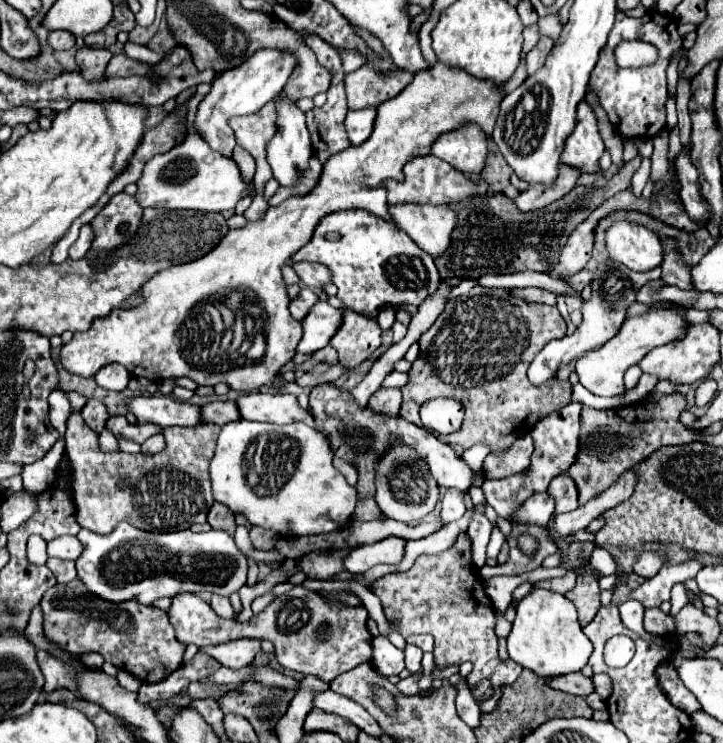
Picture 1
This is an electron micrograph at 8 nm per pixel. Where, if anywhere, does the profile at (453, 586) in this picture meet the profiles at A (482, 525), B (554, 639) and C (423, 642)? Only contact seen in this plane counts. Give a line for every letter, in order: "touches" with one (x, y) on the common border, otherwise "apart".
A: touches (470, 550)
B: touches (516, 663)
C: touches (429, 634)

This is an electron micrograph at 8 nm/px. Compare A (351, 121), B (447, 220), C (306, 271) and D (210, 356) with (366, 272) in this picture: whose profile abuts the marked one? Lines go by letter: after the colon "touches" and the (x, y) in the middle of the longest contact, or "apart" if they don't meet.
A: apart
B: touches (414, 241)
C: touches (318, 263)
D: touches (337, 211)

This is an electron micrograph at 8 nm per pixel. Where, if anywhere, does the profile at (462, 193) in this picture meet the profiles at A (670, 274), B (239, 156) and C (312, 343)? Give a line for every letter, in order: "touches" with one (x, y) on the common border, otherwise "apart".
A: apart
B: apart
C: apart

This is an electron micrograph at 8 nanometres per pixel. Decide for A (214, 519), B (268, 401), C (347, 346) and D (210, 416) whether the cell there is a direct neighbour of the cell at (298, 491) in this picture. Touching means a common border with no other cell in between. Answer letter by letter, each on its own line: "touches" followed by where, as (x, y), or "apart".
A: touches (226, 506)
B: touches (280, 424)
C: apart
D: touches (230, 422)

